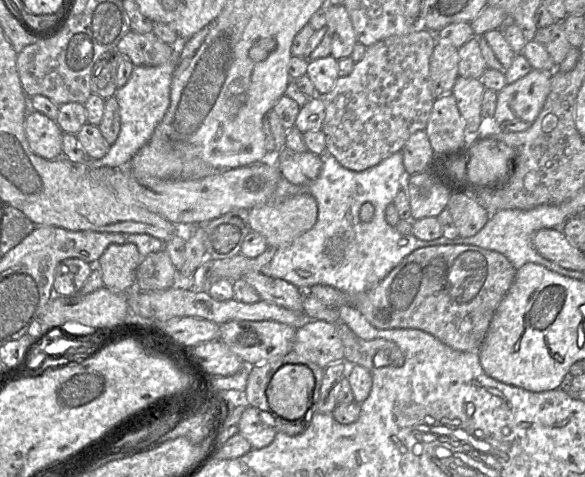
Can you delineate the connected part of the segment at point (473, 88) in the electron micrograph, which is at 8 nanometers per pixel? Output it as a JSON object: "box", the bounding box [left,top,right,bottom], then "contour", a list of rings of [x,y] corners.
{"box":[451,76,485,136],"contour":[[[458,76],[453,86],[451,93],[464,120],[468,136],[480,130],[481,103],[485,89],[481,79],[462,76]]]}

